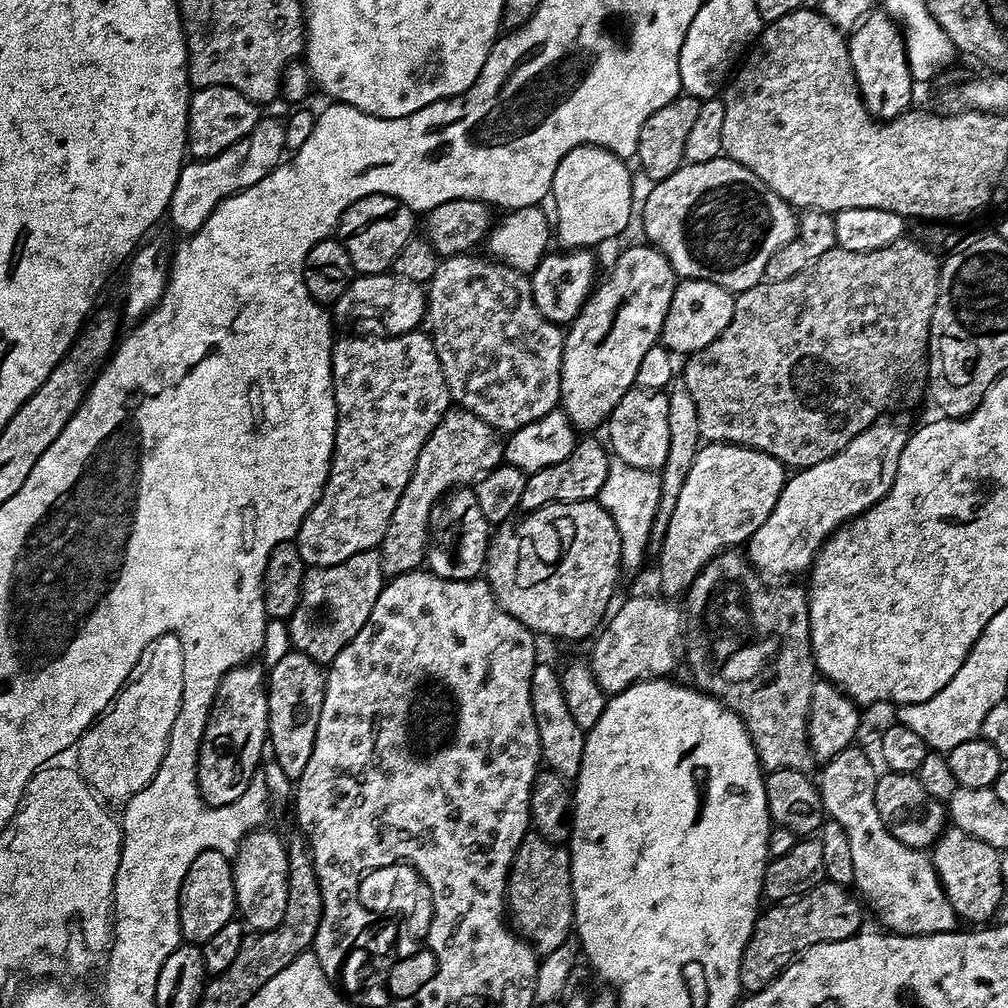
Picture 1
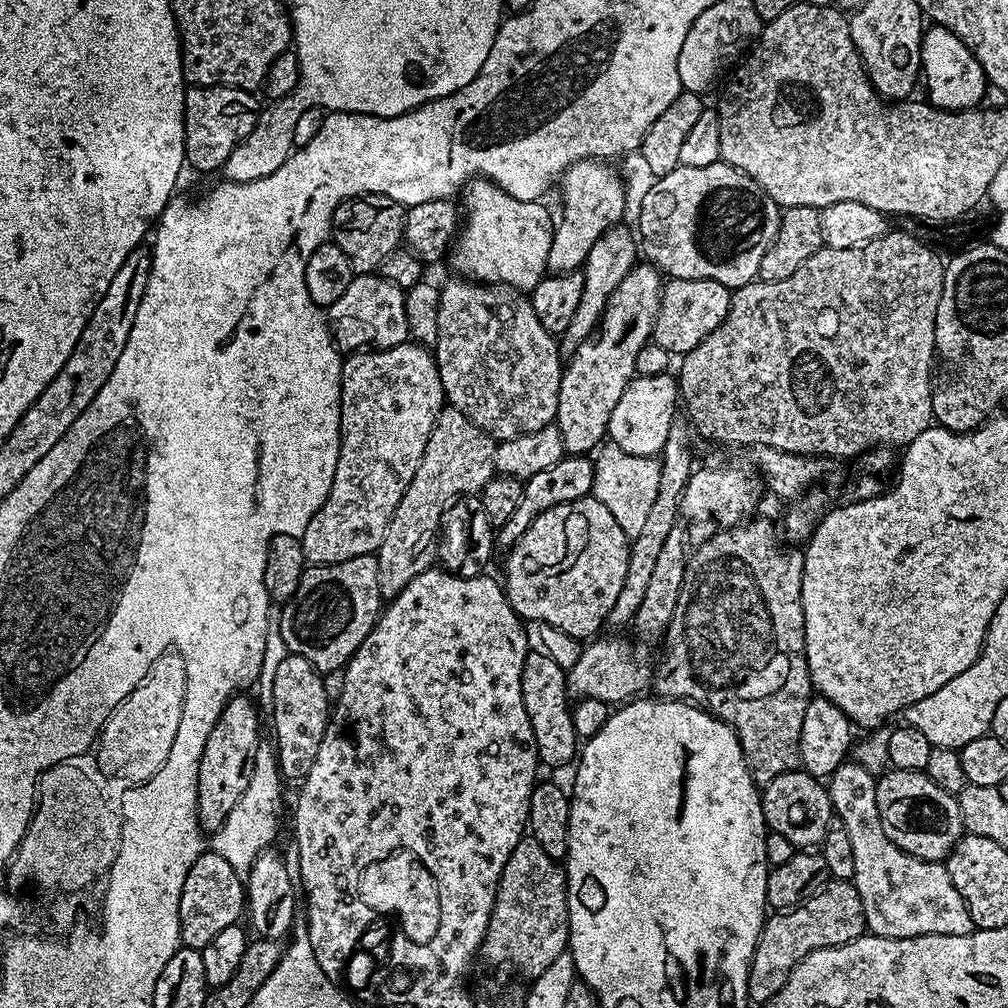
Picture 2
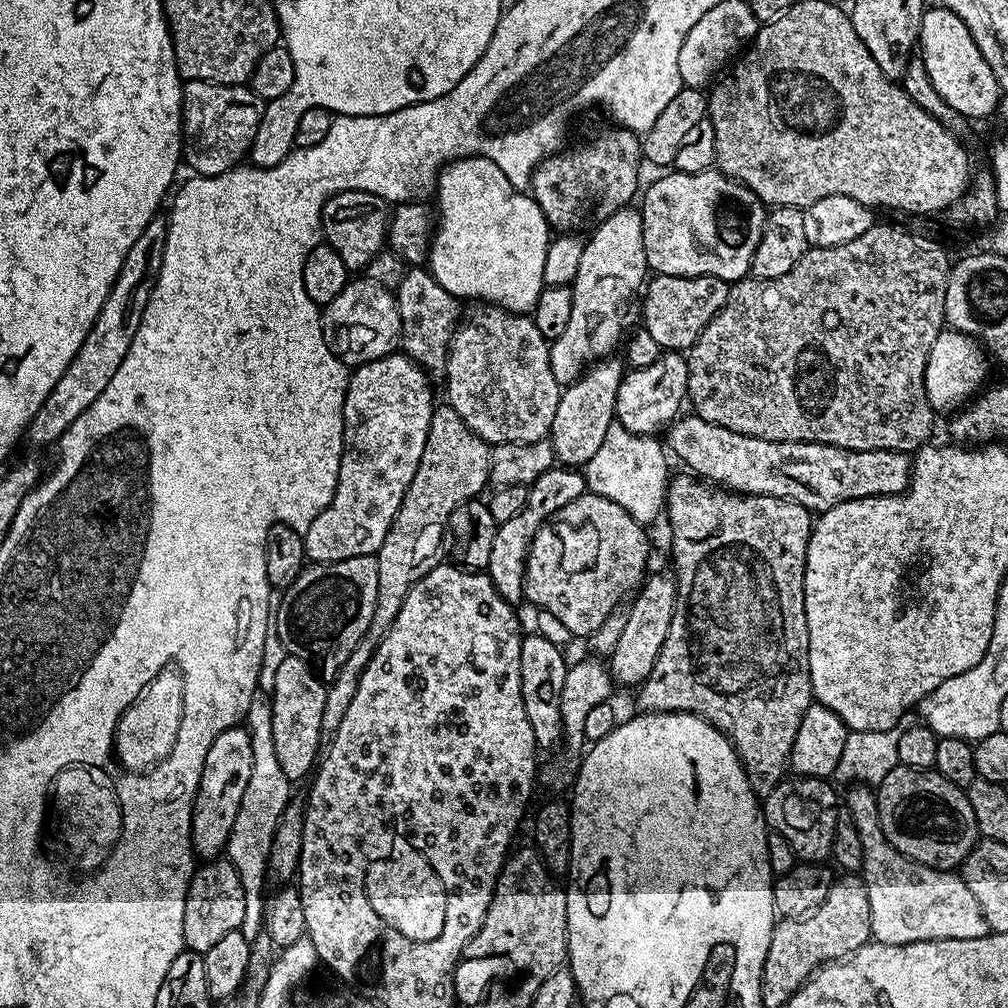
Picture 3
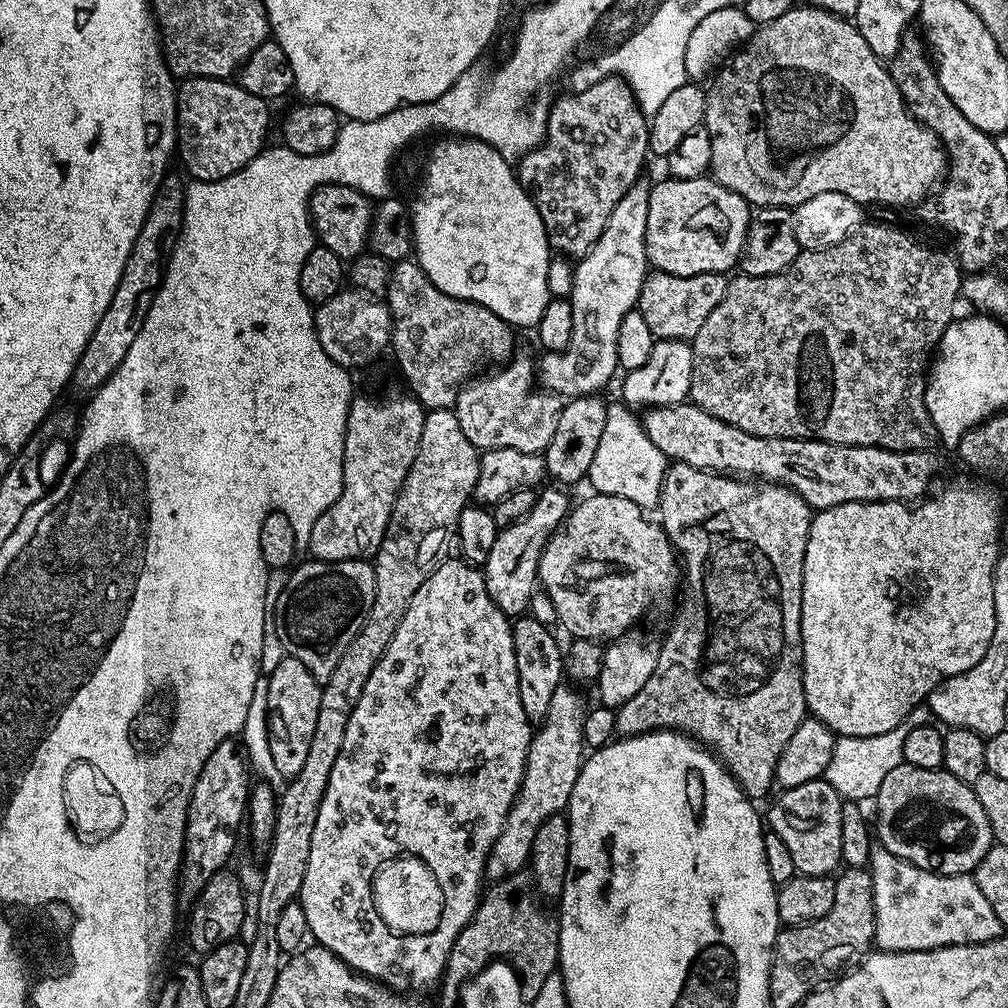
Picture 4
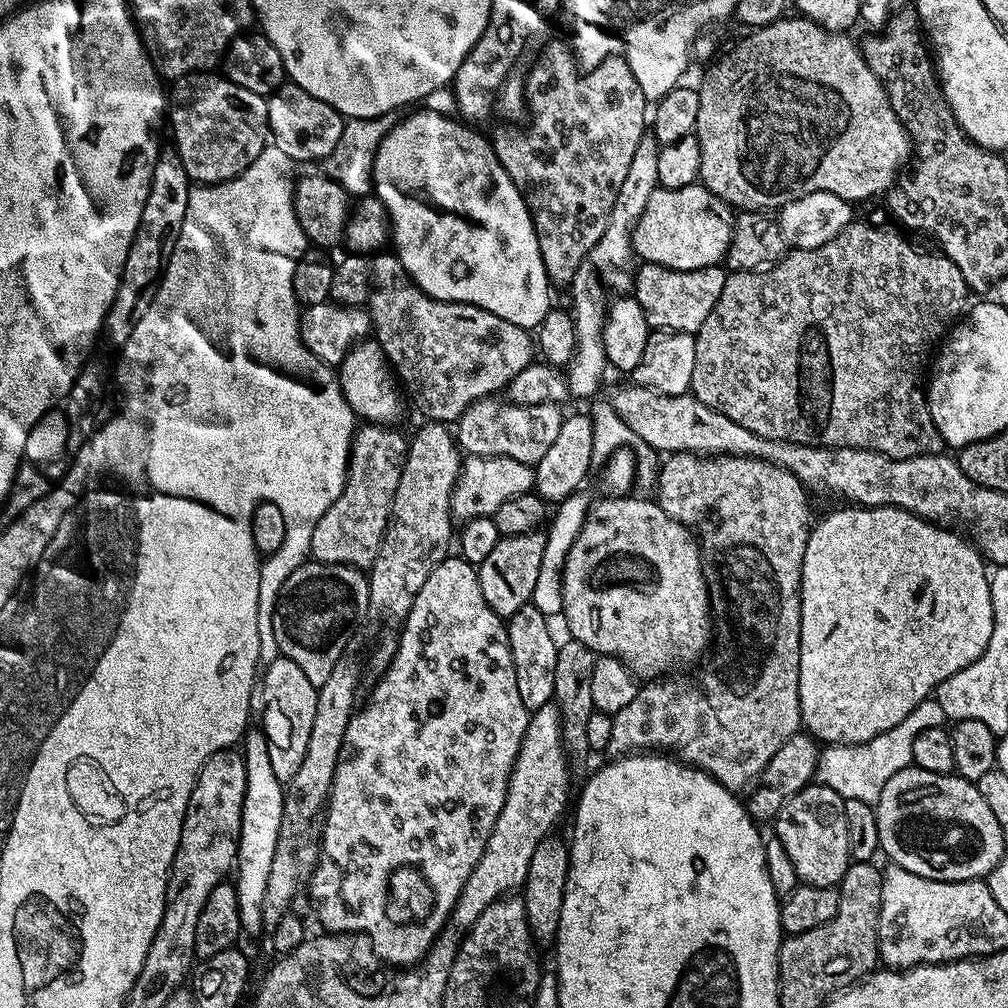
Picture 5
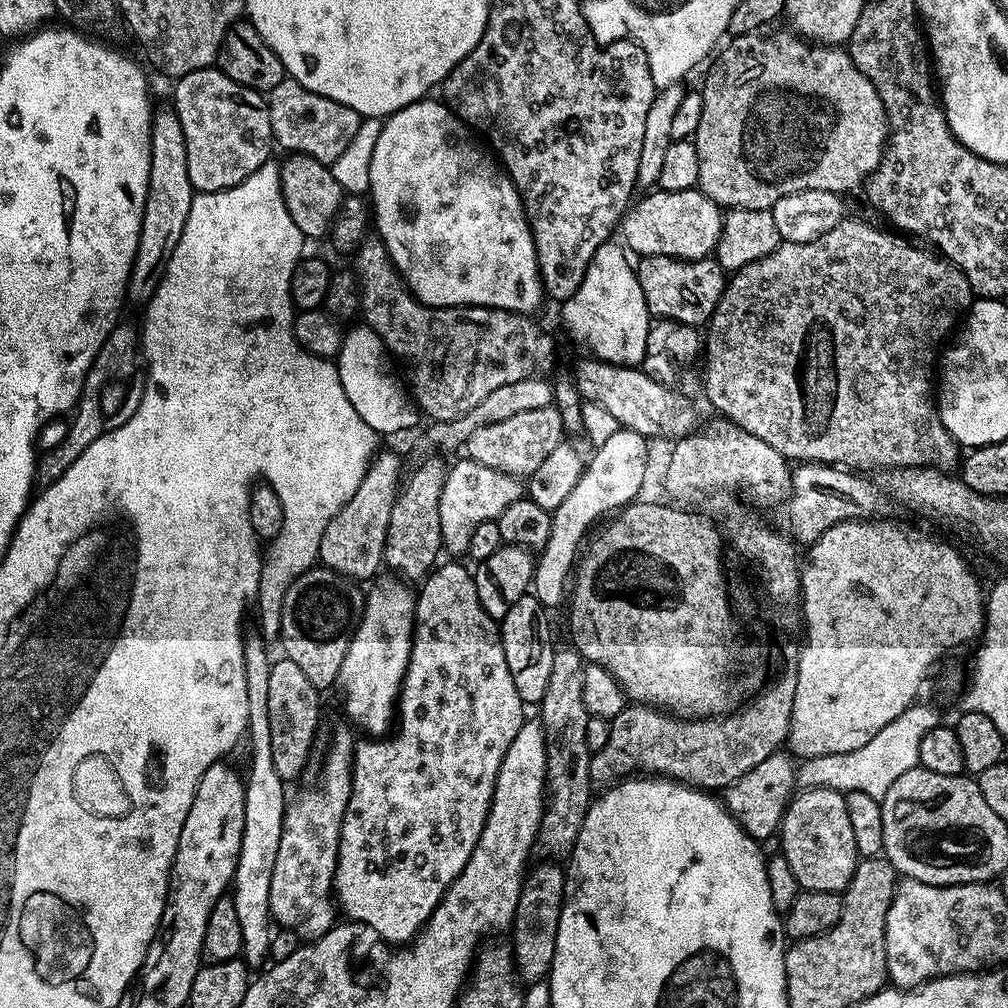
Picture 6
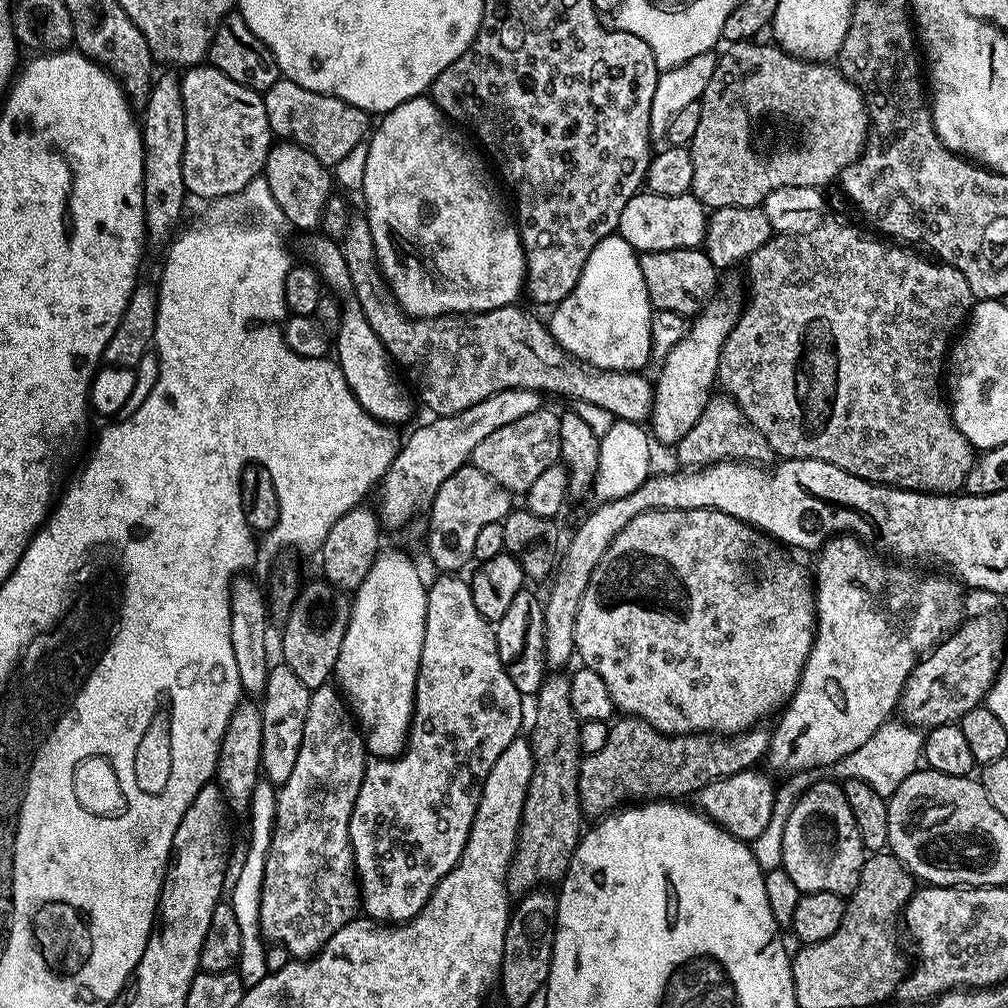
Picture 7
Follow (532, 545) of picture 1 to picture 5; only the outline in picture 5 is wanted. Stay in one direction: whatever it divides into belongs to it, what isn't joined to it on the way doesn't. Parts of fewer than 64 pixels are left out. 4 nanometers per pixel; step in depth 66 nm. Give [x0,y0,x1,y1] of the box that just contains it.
[562,494,710,682]

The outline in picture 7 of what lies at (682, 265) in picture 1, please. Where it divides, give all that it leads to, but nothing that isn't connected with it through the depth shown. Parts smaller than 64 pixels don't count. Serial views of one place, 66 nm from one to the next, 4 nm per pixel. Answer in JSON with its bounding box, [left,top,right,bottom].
[618,190,708,253]

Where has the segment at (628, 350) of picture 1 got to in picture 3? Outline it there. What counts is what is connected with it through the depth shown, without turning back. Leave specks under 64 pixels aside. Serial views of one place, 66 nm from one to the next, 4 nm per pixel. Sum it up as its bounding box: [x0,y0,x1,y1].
[550,358,626,469]

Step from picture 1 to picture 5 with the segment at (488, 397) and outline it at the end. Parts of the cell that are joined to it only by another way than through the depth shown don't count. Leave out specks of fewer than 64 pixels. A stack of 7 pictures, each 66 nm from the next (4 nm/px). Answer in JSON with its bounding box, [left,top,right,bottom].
[458,398,565,465]

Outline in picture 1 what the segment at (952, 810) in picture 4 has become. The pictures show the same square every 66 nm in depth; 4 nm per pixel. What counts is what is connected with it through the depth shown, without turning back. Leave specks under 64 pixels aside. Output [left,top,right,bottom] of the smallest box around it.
[876,771,946,849]

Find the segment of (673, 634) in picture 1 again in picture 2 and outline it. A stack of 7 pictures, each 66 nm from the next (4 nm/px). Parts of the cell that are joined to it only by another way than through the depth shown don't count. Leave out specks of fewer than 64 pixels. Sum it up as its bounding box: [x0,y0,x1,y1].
[567,634,653,702]

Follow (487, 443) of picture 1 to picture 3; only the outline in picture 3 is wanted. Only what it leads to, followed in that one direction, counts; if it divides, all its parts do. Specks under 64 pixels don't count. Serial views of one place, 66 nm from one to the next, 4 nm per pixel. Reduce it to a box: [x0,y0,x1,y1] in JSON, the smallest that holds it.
[322,402,489,737]

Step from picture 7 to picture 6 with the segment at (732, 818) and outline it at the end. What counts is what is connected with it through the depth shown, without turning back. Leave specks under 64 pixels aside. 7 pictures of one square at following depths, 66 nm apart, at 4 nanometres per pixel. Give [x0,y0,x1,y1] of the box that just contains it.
[722,750,797,842]

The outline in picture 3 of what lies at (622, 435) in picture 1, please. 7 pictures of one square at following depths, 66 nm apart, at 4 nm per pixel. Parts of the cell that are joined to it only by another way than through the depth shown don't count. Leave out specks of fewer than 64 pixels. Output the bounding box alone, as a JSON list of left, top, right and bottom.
[615,350,688,437]

